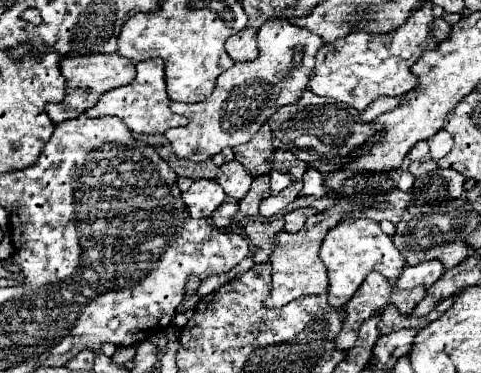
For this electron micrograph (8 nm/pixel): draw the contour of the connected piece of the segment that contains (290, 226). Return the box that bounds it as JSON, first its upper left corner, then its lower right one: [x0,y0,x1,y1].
[285,207,317,233]

